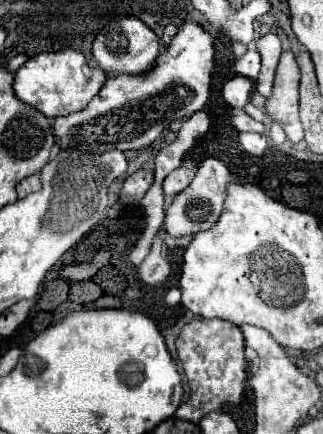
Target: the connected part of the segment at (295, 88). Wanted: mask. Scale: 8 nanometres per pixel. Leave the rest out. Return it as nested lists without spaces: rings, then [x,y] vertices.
[[[283,52],[271,96],[265,100],[265,110],[271,122],[279,122],[291,142],[303,140],[303,126],[299,122],[299,66],[293,52]]]

